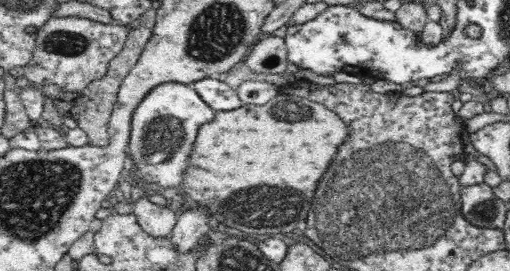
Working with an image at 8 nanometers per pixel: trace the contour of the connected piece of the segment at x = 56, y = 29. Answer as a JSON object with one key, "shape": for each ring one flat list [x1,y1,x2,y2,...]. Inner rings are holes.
{"shape":[[51,17,35,34,35,52,23,66,23,74,39,86,56,84,69,92,83,90,90,82,105,76,110,60,121,52,126,38,126,25,103,24,88,18]]}

